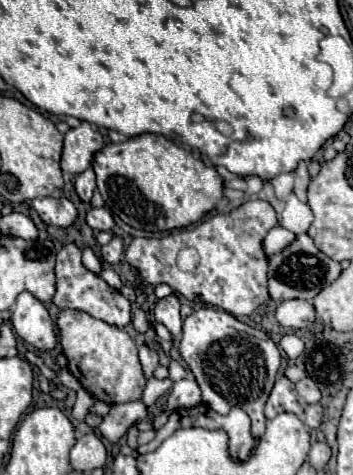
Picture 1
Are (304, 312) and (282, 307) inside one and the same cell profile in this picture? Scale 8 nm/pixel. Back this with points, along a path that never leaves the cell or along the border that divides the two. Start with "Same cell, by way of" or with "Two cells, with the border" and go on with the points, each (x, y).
Same cell, by way of (293, 315)

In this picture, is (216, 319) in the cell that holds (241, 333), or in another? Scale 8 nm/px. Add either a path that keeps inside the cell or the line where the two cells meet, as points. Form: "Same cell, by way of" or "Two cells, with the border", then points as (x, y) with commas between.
Same cell, by way of (240, 334), (218, 325)

